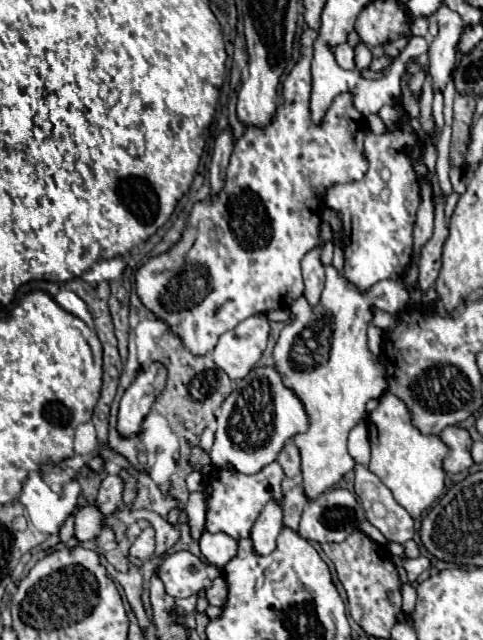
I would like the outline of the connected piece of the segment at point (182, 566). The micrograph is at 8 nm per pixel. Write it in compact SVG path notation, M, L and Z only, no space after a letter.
M189 551L167 555L157 569L157 577L165 583L165 591L171 597L189 597L199 593L201 589L207 589L217 575L221 575L219 569Z

